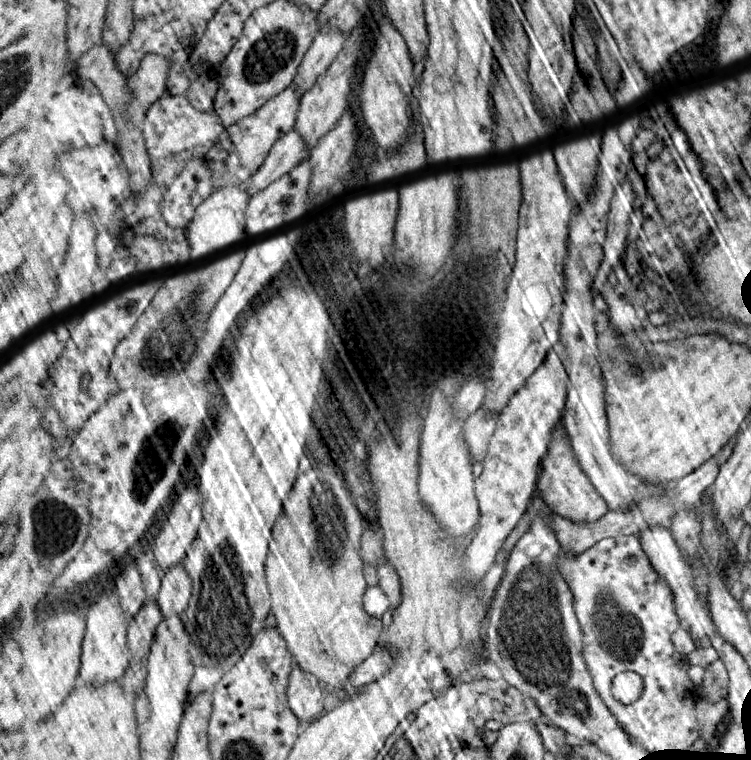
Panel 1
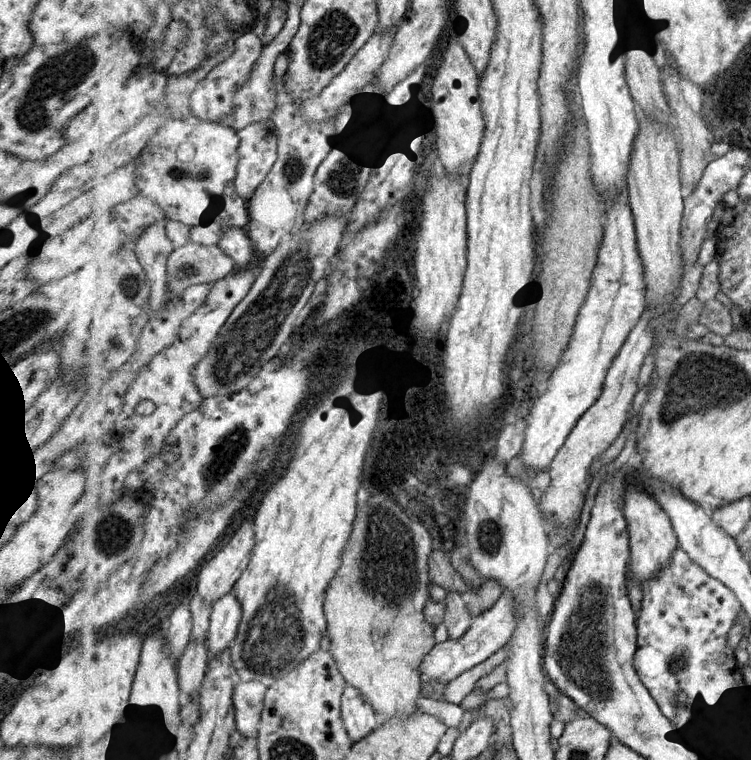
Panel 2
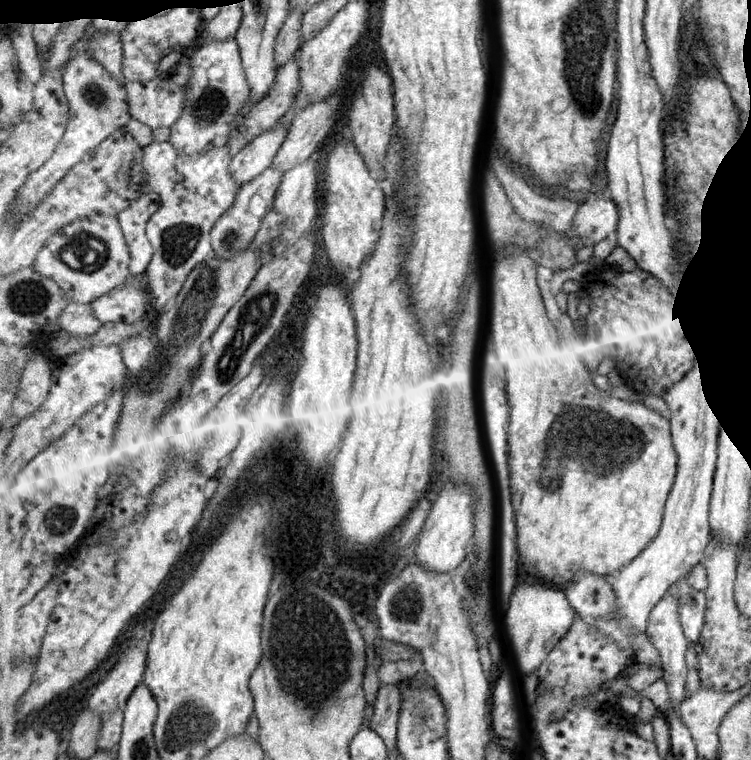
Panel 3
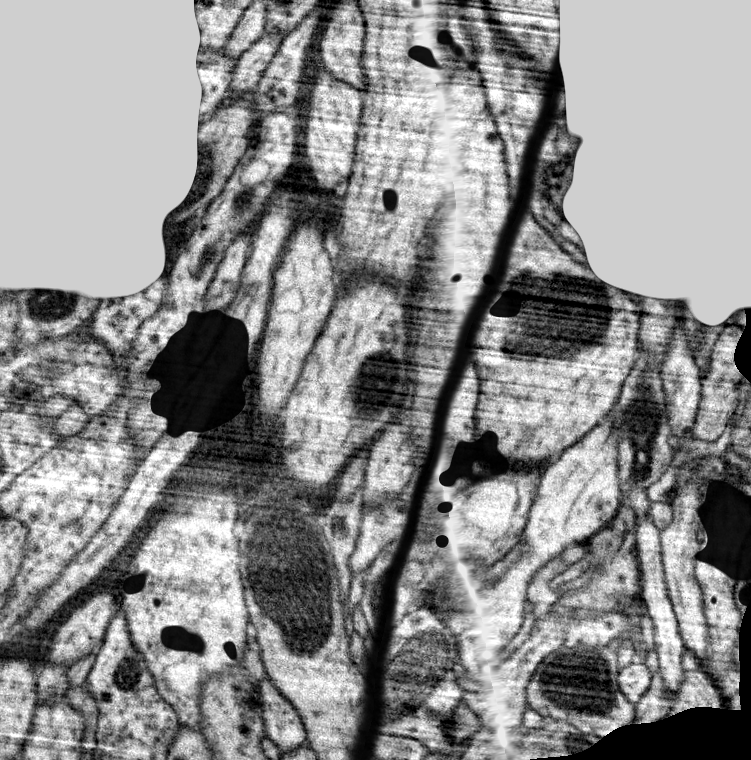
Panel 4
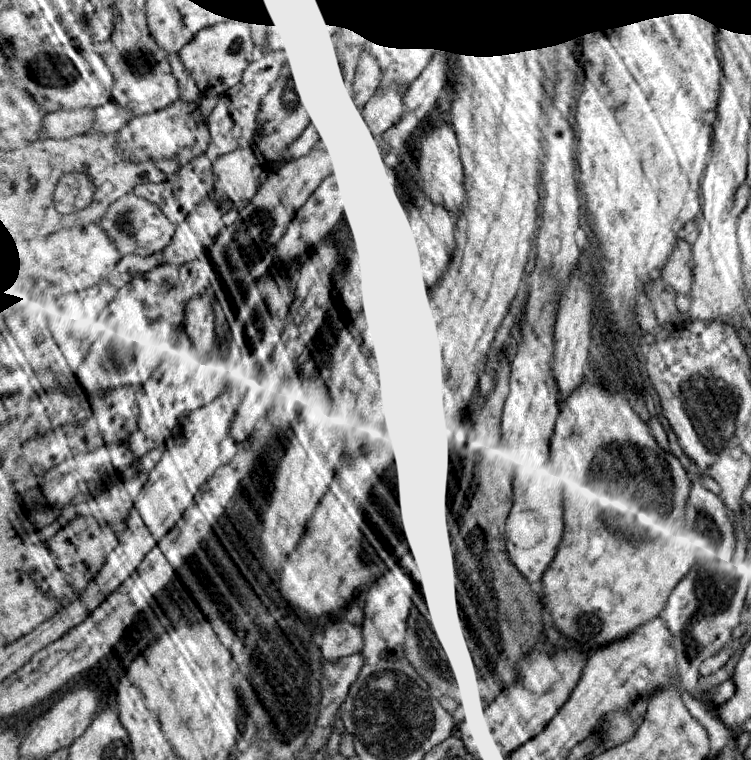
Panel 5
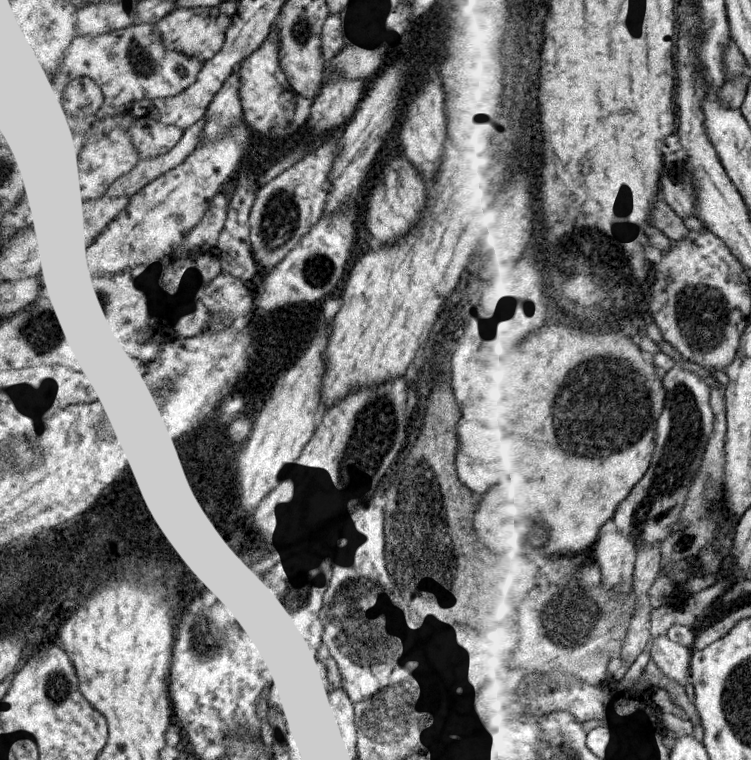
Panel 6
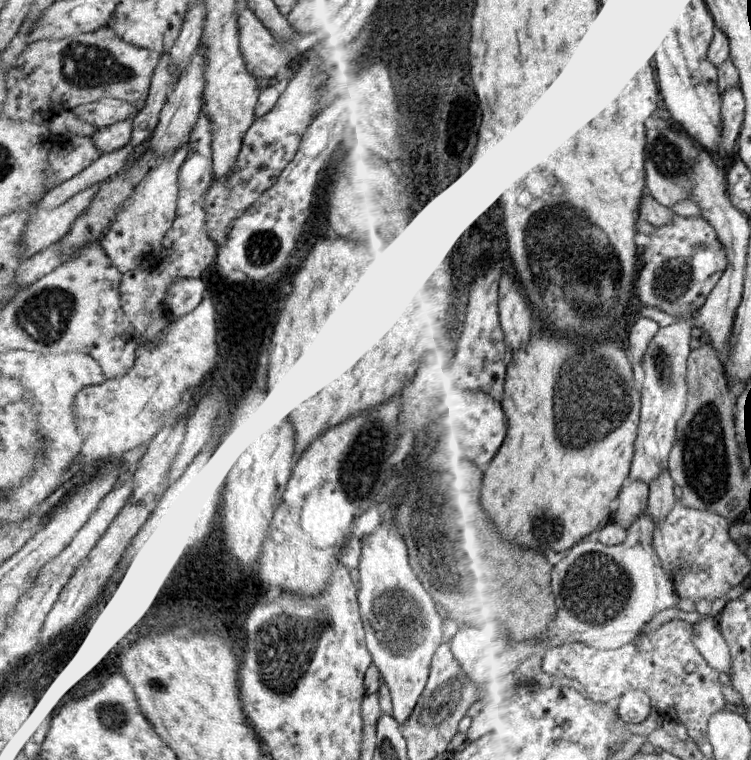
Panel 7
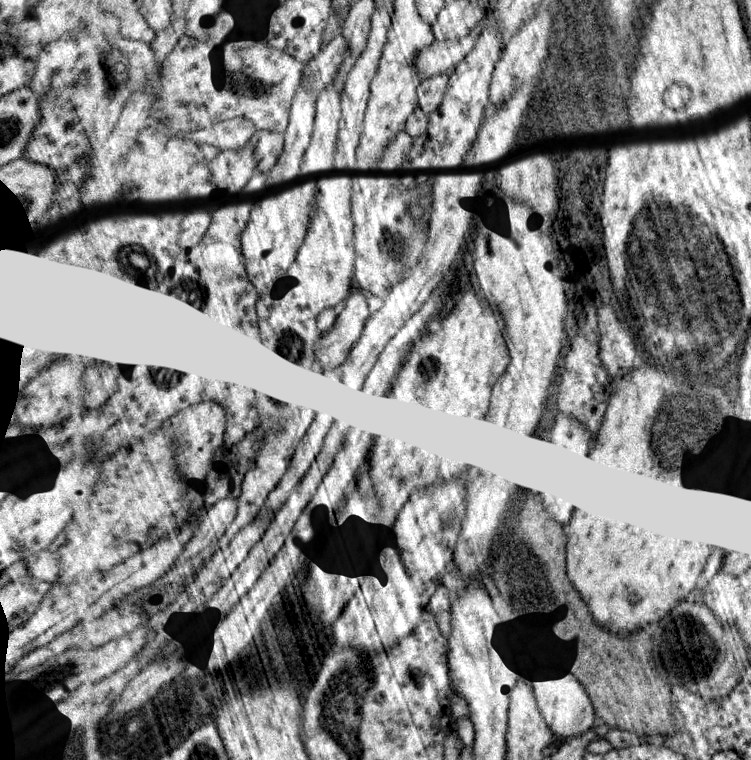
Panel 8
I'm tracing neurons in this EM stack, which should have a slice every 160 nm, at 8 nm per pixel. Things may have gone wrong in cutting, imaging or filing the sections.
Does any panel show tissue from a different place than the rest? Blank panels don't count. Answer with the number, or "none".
none

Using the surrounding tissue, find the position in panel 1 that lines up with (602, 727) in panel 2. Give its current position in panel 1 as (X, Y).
(547, 717)

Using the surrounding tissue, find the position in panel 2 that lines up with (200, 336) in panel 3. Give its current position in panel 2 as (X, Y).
(310, 260)

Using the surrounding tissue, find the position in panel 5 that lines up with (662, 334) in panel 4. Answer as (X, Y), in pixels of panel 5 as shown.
(720, 508)

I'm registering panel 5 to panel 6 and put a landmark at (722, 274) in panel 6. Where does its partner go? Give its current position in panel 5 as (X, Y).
(728, 374)

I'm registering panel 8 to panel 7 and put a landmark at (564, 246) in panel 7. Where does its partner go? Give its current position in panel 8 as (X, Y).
(672, 235)

